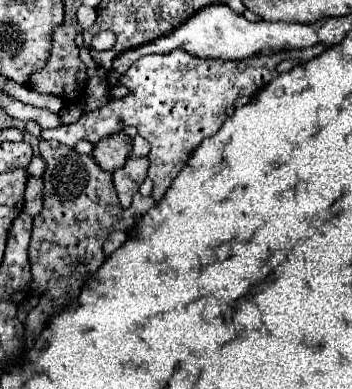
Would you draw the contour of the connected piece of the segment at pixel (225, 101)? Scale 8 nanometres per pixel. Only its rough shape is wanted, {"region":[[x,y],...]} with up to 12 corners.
{"region":[[178,49],[120,77],[124,99],[40,137],[74,147],[128,125],[162,201],[190,153],[282,53],[228,63]]}

